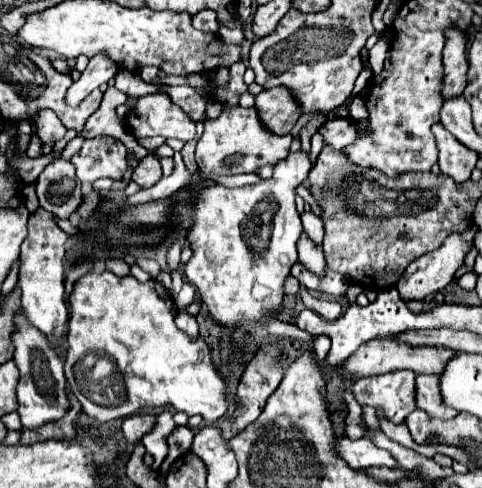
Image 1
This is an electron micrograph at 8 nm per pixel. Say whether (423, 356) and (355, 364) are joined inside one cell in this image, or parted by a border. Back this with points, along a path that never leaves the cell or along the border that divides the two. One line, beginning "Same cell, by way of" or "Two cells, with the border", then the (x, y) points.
Same cell, by way of (378, 356)

